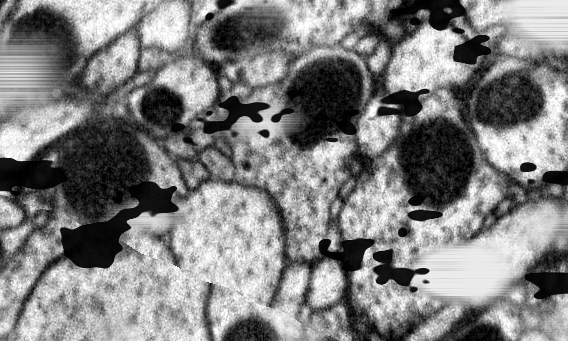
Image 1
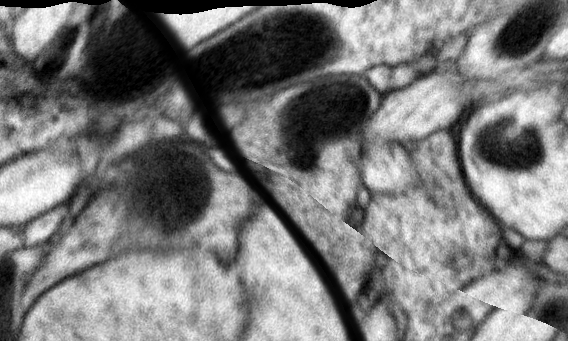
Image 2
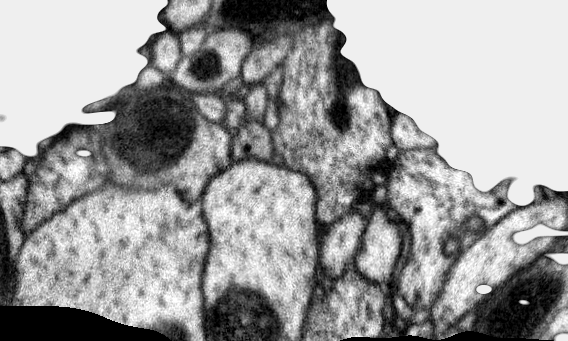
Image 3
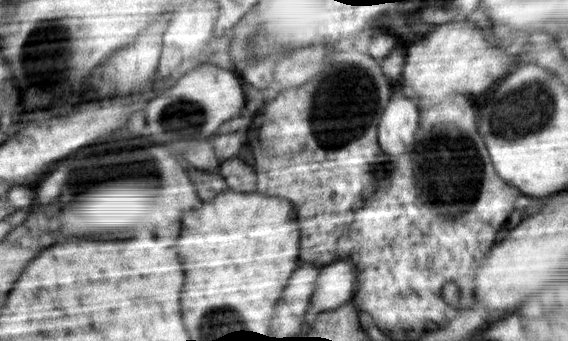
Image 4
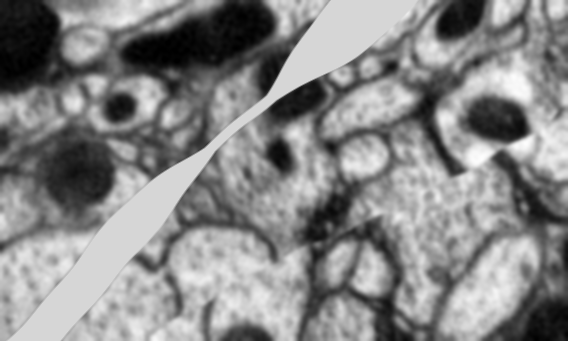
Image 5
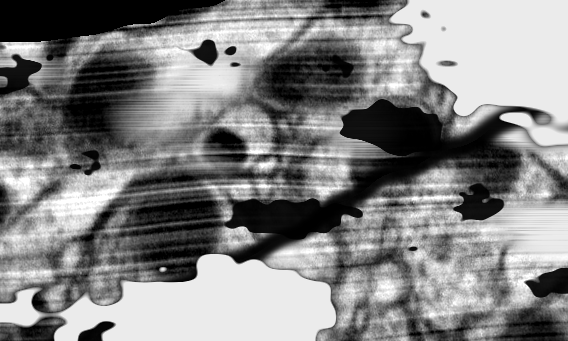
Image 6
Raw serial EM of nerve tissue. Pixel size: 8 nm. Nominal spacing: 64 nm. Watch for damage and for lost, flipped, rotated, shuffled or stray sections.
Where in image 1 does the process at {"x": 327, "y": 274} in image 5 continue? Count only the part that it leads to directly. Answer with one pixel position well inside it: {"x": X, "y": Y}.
{"x": 294, "y": 286}

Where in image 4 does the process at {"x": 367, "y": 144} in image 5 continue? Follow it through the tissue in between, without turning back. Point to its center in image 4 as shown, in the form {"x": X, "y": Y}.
{"x": 401, "y": 116}

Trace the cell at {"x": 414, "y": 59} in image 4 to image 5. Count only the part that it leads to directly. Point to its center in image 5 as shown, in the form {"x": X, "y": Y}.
{"x": 376, "y": 103}

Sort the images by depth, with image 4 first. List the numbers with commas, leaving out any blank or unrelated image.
4, 1, 6, 2, 3, 5

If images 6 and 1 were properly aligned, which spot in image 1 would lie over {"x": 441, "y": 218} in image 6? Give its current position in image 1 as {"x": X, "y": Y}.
{"x": 392, "y": 216}

